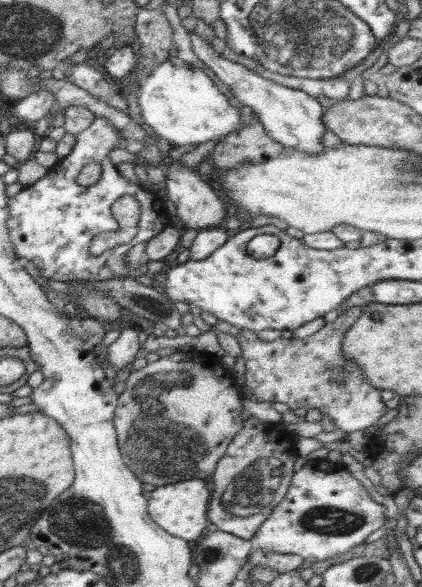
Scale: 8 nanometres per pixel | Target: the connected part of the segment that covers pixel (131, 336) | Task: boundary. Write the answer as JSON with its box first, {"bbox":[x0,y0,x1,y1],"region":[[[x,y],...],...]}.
{"bbox":[107,324,139,371],"region":[[[123,324],[118,339],[107,346],[107,361],[115,367],[115,371],[123,371],[133,363],[139,349],[138,327]]]}

